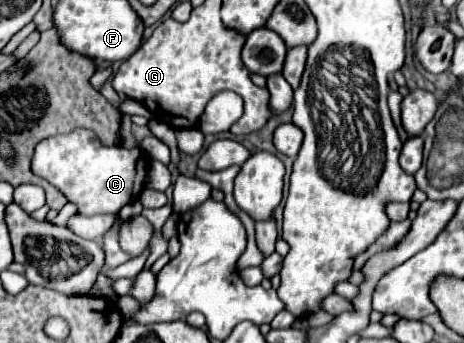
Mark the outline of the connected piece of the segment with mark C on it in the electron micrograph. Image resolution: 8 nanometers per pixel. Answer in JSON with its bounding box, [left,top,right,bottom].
[33,129,145,215]

